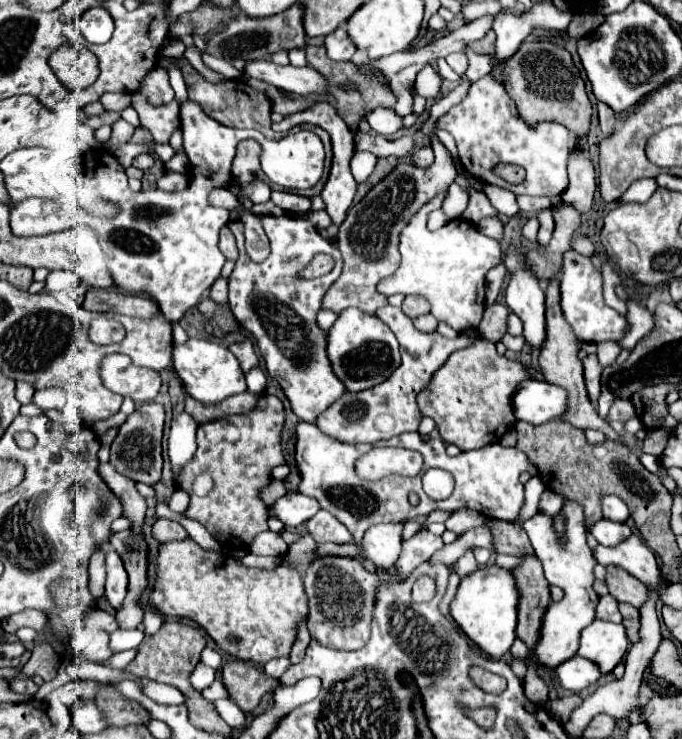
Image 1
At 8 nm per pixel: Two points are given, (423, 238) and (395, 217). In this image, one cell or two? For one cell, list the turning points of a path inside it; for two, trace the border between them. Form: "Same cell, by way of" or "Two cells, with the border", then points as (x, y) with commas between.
Two cells, with the border (397, 268), (399, 268), (401, 260), (398, 250), (399, 235), (402, 234), (402, 230), (410, 222), (411, 217), (425, 203), (435, 198)

